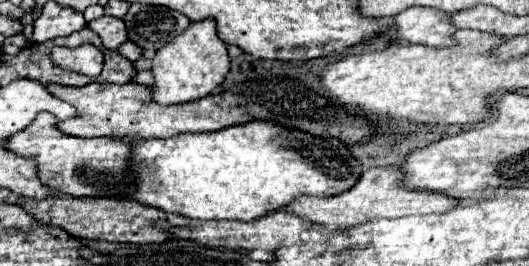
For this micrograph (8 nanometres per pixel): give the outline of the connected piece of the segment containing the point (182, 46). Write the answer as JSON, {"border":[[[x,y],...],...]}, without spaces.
{"border":[[[204,19],[196,21],[186,27],[172,43],[166,43],[158,49],[156,57],[152,59],[152,73],[154,73],[154,87],[152,95],[154,101],[160,105],[176,105],[202,99],[210,95],[230,71],[230,57],[226,43],[216,35],[216,21]]]}

